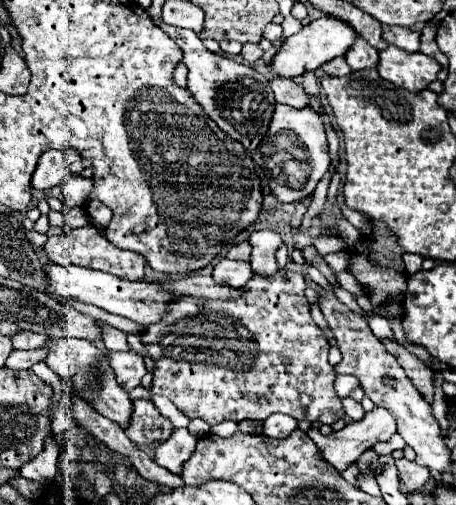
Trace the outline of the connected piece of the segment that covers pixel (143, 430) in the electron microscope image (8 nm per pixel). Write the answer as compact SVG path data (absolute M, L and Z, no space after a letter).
M147 398L133 400L131 422L125 428L125 434L129 436L131 442L135 442L137 446L153 444L153 442L167 440L171 432L173 432L171 422L159 414L159 410L151 400Z

